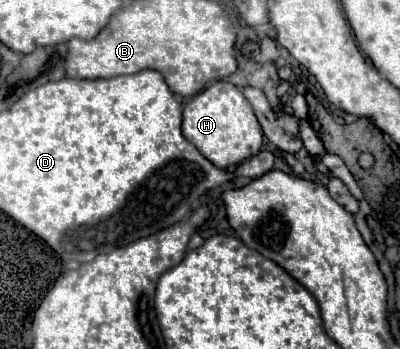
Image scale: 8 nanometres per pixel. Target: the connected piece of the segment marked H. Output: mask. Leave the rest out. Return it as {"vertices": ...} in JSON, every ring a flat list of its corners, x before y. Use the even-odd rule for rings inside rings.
{"vertices":[[214,82,196,96,192,96,184,106,182,134,192,142,204,158,208,158,218,168,238,166,250,156,258,154,262,148,262,128,252,112,252,106,244,98,242,90,230,82]]}

